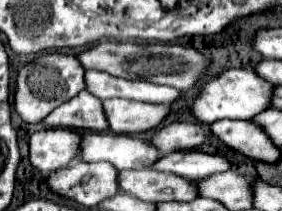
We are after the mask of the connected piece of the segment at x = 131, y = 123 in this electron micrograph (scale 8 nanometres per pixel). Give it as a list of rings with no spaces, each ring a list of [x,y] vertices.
[[[123,98],[103,100],[103,108],[111,132],[117,134],[141,134],[147,130],[155,130],[171,114],[169,106],[145,104],[145,102],[123,100]]]

